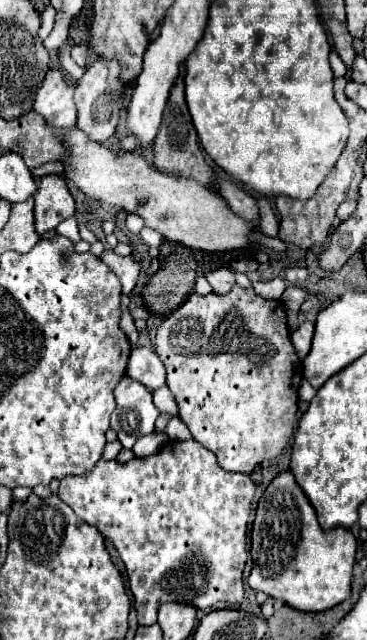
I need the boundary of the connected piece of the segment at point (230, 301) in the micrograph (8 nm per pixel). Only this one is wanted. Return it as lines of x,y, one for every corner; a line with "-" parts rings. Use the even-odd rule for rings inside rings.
234,286
226,296
218,296
218,294
208,294
208,296
198,296
192,294
188,296
188,300
174,310
170,316
166,316
156,332
156,340
154,340
154,350
160,356
160,360
166,366
166,378
168,378
168,388
174,394
174,400
178,404
178,416
184,420
184,424
188,426
188,430
192,432
194,440
198,440
202,446
206,446
208,450
212,450
218,458
220,468
228,470
228,472
242,472
242,474
250,474
254,470
256,464
260,464
262,460
274,460
284,446
290,442
292,434
294,434
294,424
296,424
296,410
298,410
298,386
302,382
302,362
296,356
296,350
290,342
290,330
286,324
286,312
282,302
278,300
264,300
258,294
254,294
254,290
242,290
240,286

